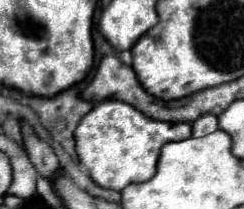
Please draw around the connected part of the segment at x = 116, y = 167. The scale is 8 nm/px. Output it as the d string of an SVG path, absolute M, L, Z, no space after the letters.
M107 99L95 105L77 125L75 143L79 161L89 169L91 179L107 189L121 191L131 183L149 181L157 171L159 151L169 141L181 141L191 137L189 123L165 123L149 119L133 105Z

